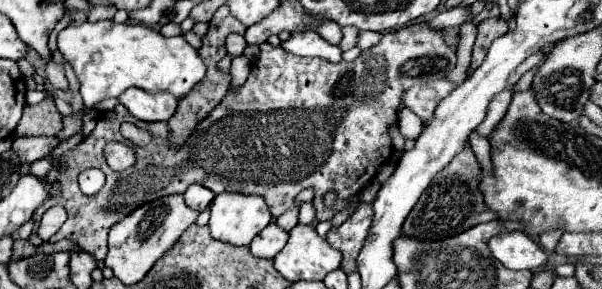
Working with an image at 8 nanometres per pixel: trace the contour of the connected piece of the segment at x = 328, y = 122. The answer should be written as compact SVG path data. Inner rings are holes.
M416 23L410 27L398 29L398 31L384 33L378 45L362 51L352 63L346 63L346 61L330 63L326 59L298 57L298 55L284 51L282 47L272 47L270 43L264 43L264 45L260 45L260 57L258 57L256 65L252 67L250 77L244 83L244 87L240 91L230 89L228 95L224 97L224 101L210 113L210 117L204 119L204 123L200 123L196 127L192 137L180 149L170 149L166 145L166 137L168 137L166 123L138 121L128 113L128 109L124 105L118 105L116 109L104 113L98 119L94 131L80 145L76 145L68 153L52 159L52 169L42 177L42 183L48 187L48 199L32 215L32 221L36 227L34 227L28 241L34 247L44 243L36 233L36 229L40 225L40 217L44 215L44 211L48 207L52 207L52 203L60 203L66 209L68 219L60 227L60 231L50 237L50 243L56 243L56 241L68 237L68 239L76 241L84 251L88 251L94 259L102 261L106 257L106 251L108 251L108 247L106 247L108 231L114 223L118 223L118 219L124 213L130 213L136 207L150 203L154 199L184 193L188 189L188 185L192 185L192 183L200 183L200 185L208 187L210 191L214 191L216 195L226 193L226 191L244 193L244 195L260 195L268 203L270 213L274 217L282 215L286 209L292 209L294 197L302 189L312 189L314 191L312 203L318 211L318 221L332 219L336 215L336 211L350 205L348 199L352 195L358 195L376 177L378 167L382 163L386 163L388 157L392 155L394 149L392 149L392 139L390 139L388 129L398 123L398 109L400 109L400 101L404 97L404 91L412 85L426 83L428 79L444 79L454 67L456 67L456 47L448 47L444 41L444 33L440 29L430 27L428 23ZM124 121L130 121L136 127L146 129L152 135L152 141L144 149L140 149L140 147L134 149L136 163L130 169L112 171L110 167L106 167L106 161L102 159L102 147L110 141L126 143L126 139L120 135L120 125ZM62 163L66 165L64 171L58 169L58 165L62 165ZM90 167L98 167L106 175L106 185L96 195L84 195L78 187L78 181L76 181L78 173L84 169L90 169ZM54 183L60 183L58 197L52 195ZM328 191L338 193L334 207L324 205L324 195Z

